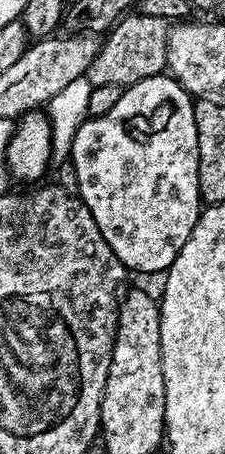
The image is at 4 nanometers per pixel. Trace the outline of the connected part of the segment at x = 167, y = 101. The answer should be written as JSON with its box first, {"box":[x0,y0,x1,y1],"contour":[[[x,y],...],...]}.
{"box":[70,75,202,274],"contour":[[[161,75],[159,77],[147,77],[138,83],[125,88],[122,99],[114,103],[111,111],[106,111],[106,115],[101,117],[88,117],[78,127],[77,133],[73,137],[70,162],[78,173],[78,184],[80,186],[80,200],[86,203],[90,215],[94,215],[94,223],[98,223],[98,231],[102,231],[102,239],[110,243],[110,251],[118,255],[118,259],[124,265],[125,270],[137,269],[140,273],[160,273],[163,274],[174,263],[178,251],[190,239],[190,231],[194,231],[196,220],[200,218],[202,212],[202,198],[198,187],[198,127],[196,126],[196,110],[192,94],[182,88],[171,75]]]}

